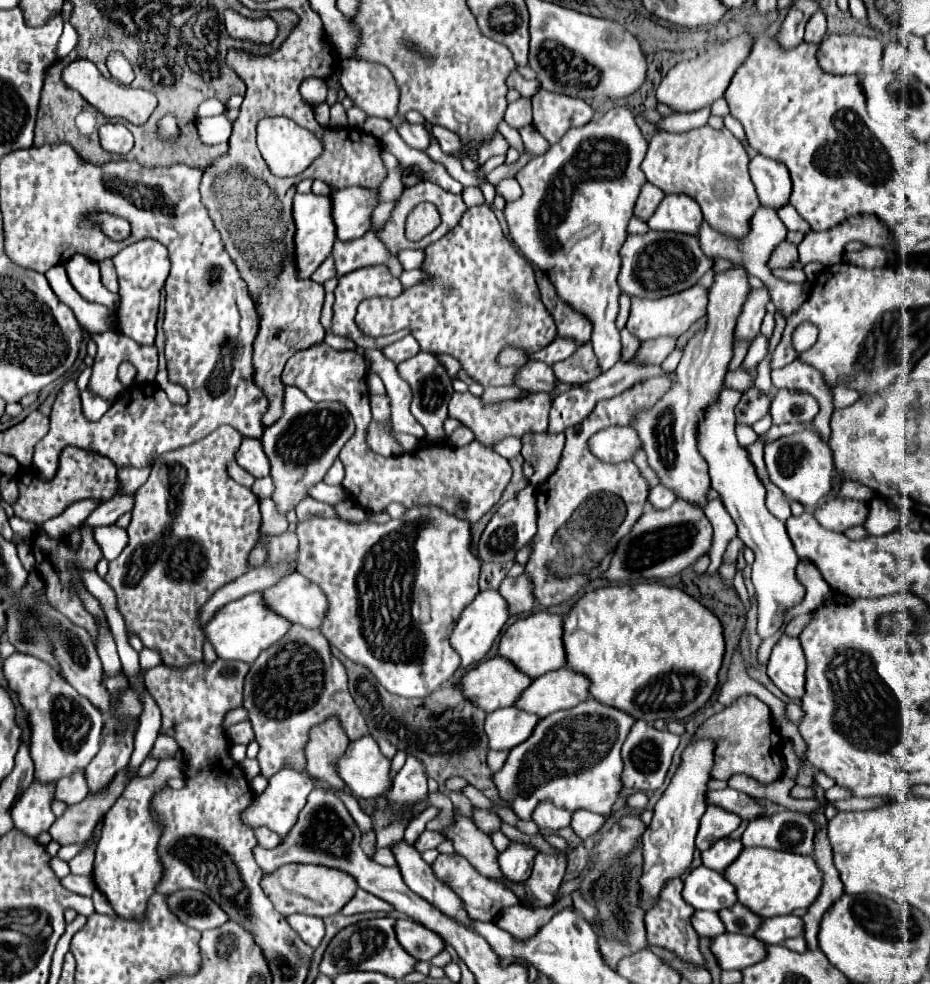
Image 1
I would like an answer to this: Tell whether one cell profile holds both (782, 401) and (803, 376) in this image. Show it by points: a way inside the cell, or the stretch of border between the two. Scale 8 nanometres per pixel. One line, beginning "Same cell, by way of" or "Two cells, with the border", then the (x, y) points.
Two cells, with the border (774, 389), (796, 388), (797, 390), (811, 393), (819, 403), (820, 412), (818, 413), (818, 417), (816, 417), (810, 425)

